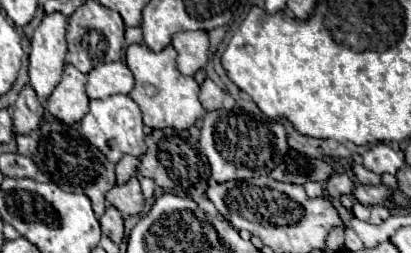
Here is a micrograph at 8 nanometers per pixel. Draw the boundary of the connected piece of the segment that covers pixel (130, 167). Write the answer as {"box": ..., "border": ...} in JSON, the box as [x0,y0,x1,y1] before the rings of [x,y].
{"box":[116,156,138,184],"border":[[[124,156],[116,164],[116,184],[126,184],[136,174],[138,174],[138,158],[136,156]]]}

